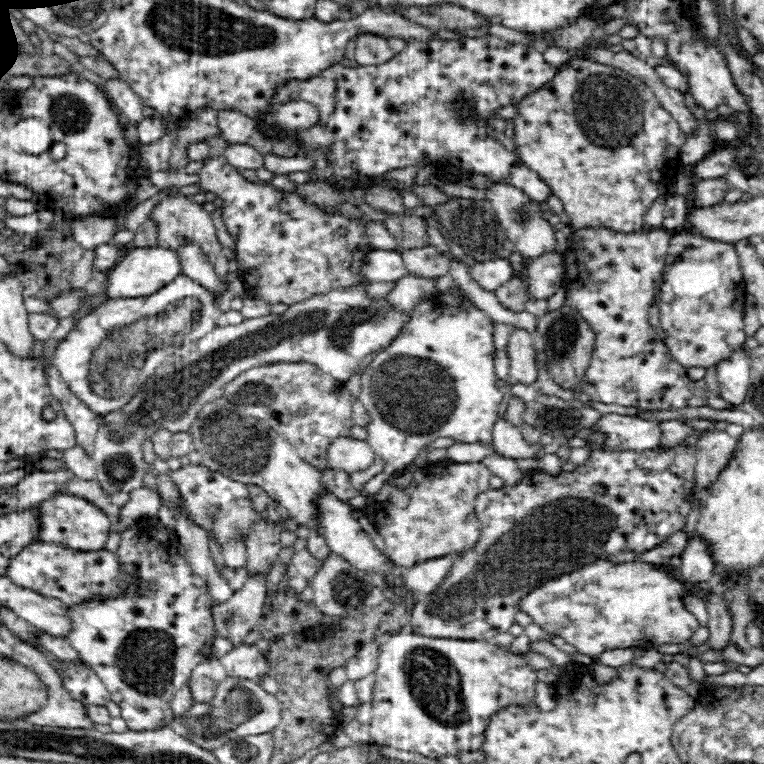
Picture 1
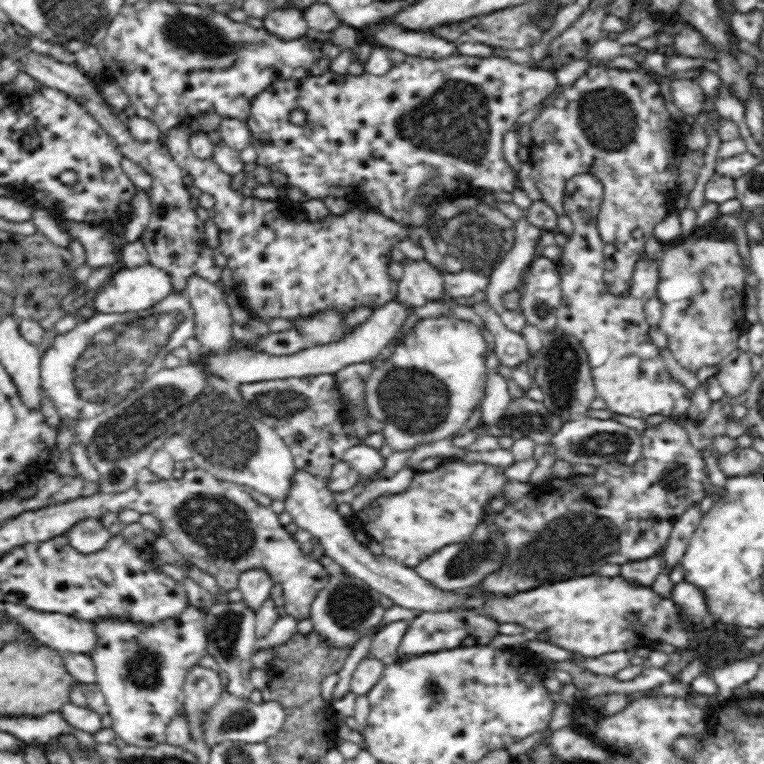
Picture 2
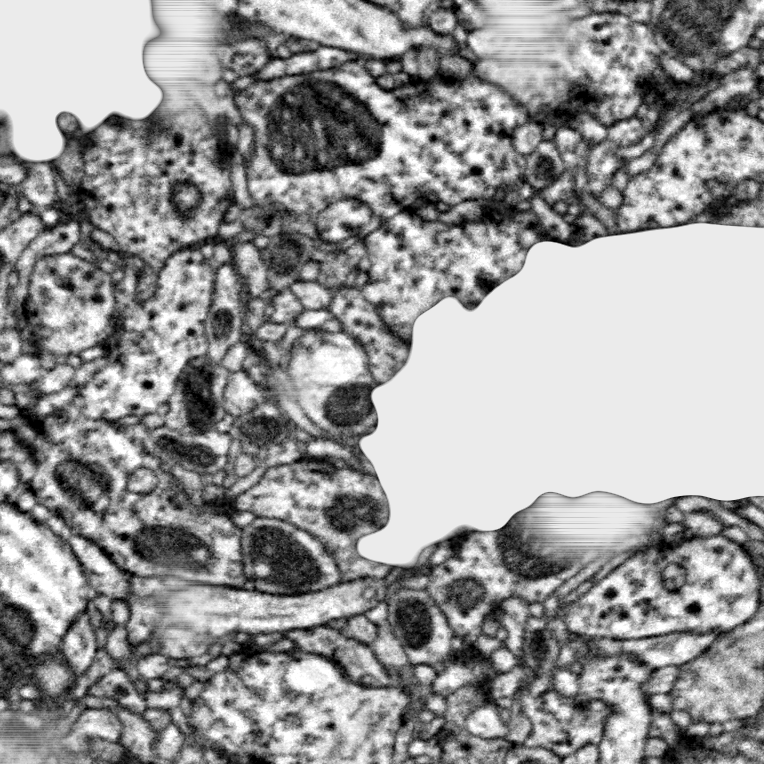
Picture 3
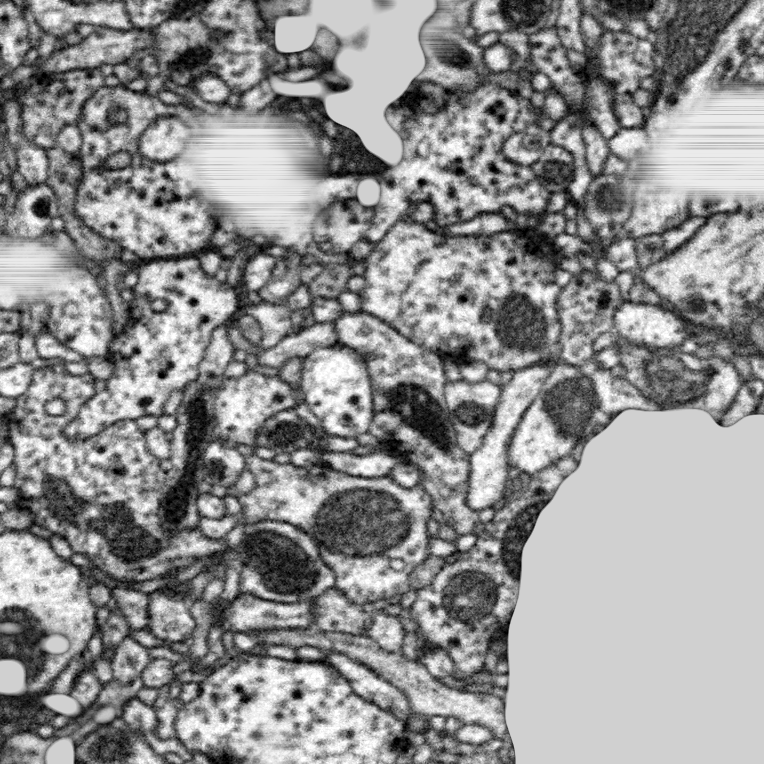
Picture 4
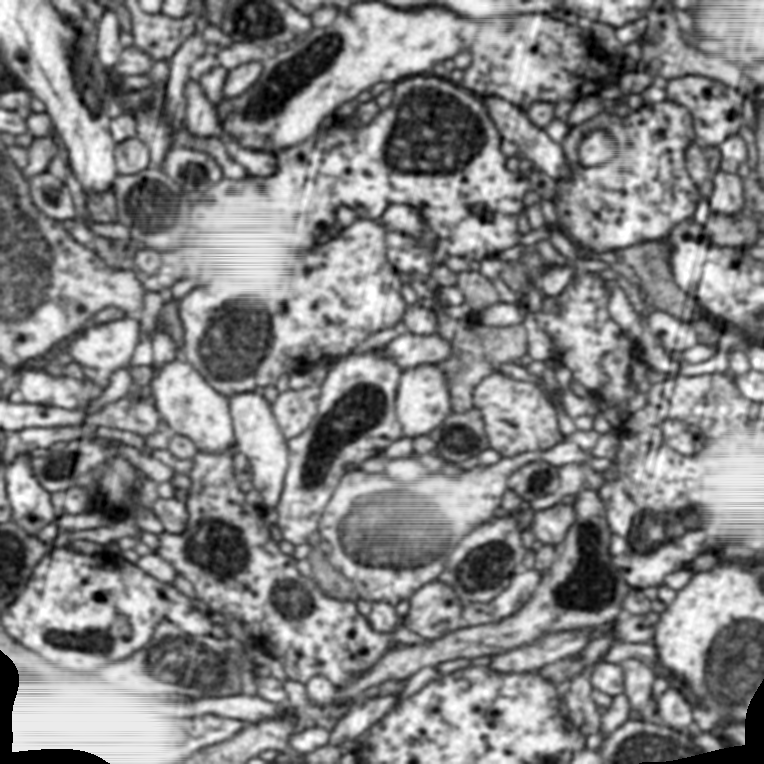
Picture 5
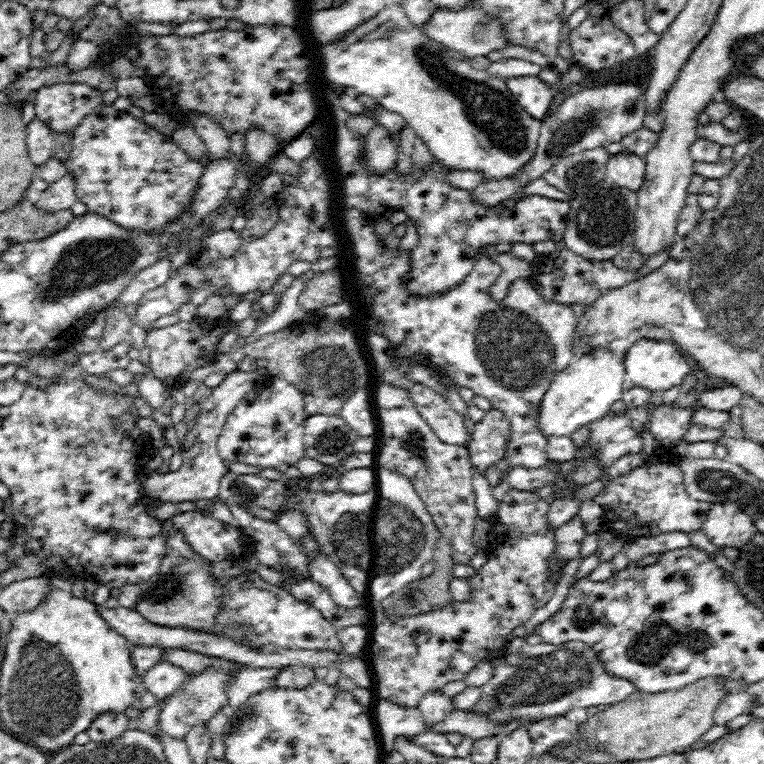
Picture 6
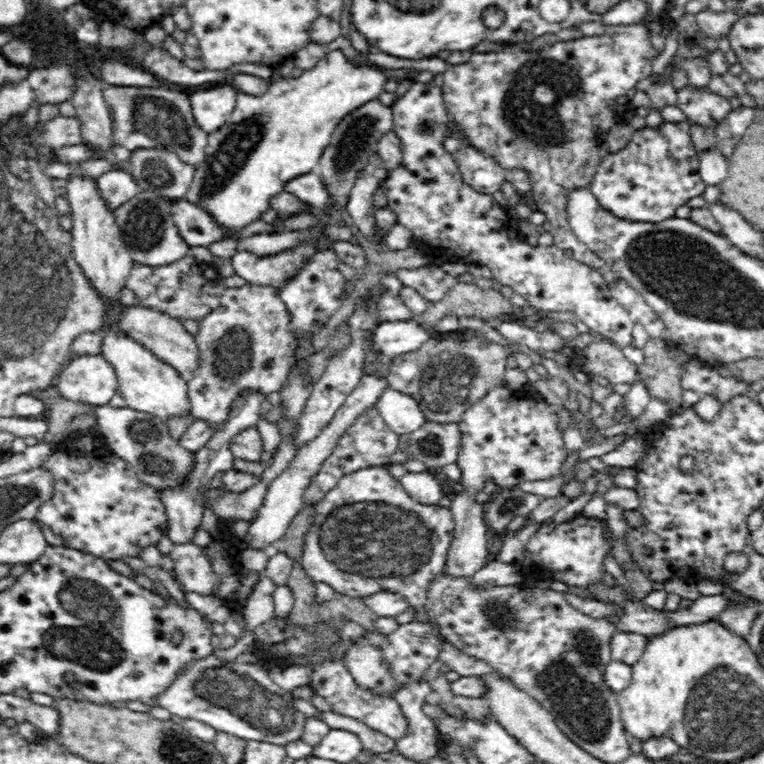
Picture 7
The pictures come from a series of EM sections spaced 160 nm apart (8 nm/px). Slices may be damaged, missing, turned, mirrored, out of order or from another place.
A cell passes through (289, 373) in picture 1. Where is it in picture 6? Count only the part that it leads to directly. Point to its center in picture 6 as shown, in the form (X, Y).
(449, 426)

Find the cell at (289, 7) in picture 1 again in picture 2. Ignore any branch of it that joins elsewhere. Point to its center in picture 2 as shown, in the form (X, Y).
(288, 24)

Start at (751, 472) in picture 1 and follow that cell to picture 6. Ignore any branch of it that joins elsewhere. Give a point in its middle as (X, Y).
(63, 667)

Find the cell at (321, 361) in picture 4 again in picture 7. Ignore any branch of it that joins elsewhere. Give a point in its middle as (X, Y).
(400, 413)

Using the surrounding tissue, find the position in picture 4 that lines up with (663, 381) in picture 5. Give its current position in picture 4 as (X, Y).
(100, 381)

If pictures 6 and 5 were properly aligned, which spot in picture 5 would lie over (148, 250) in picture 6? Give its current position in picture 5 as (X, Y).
(628, 251)

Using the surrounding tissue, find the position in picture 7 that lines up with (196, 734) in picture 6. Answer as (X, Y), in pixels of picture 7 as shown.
(581, 735)

